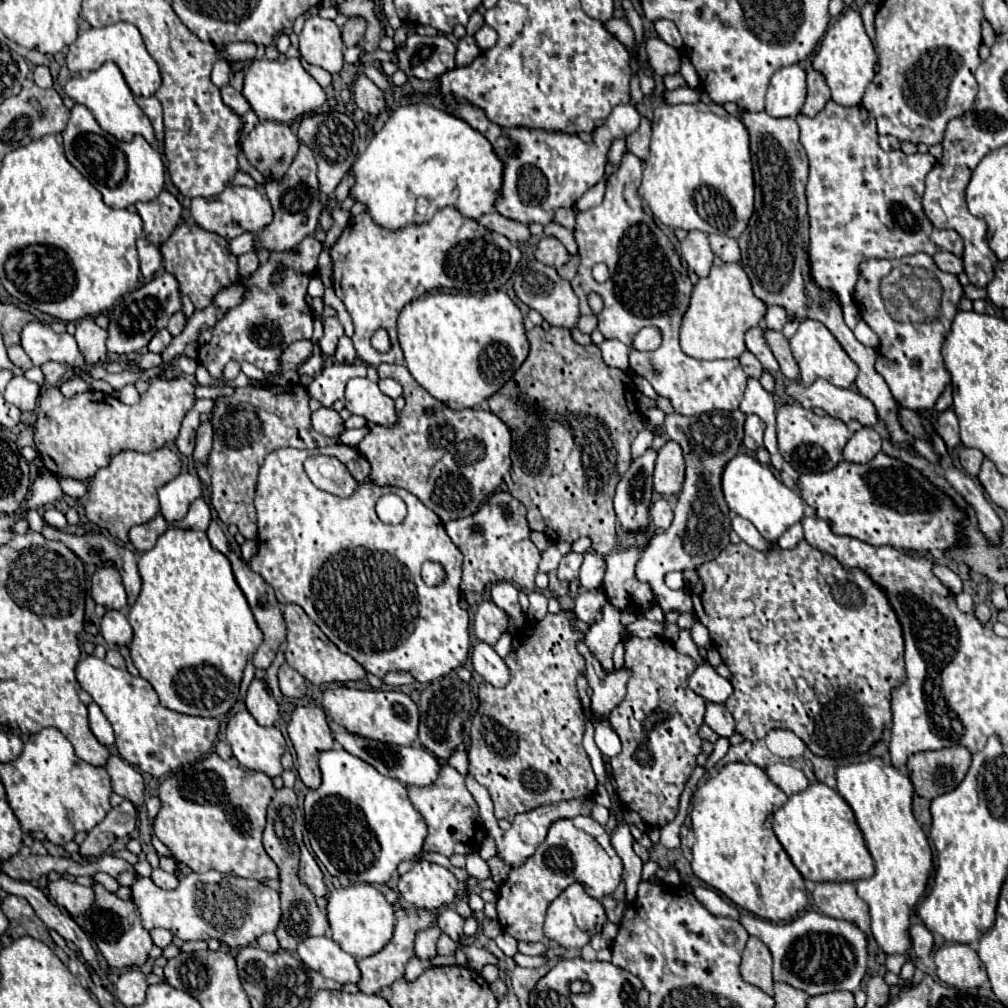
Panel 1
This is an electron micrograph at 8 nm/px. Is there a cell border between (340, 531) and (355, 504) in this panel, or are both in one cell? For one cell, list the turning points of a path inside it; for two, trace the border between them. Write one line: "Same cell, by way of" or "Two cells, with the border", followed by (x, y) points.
Same cell, by way of (347, 518)

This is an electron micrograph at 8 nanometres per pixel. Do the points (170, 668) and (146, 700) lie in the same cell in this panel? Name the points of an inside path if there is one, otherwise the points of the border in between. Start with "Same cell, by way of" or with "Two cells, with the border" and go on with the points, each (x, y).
Two cells, with the border (140, 675), (141, 678), (144, 678), (153, 686), (161, 706), (173, 710), (173, 712), (179, 712), (179, 714), (188, 714), (189, 716), (202, 718)

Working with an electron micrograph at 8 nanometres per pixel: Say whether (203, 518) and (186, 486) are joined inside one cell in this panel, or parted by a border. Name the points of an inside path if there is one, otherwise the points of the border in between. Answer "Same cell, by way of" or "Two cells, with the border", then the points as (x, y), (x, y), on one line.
Two cells, with the border (170, 525), (172, 523), (175, 523), (177, 520), (182, 520), (187, 515), (188, 507), (195, 500), (197, 500), (197, 498), (205, 497)

